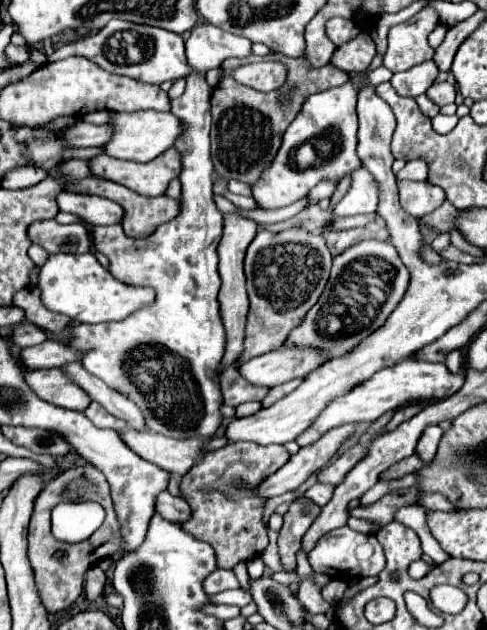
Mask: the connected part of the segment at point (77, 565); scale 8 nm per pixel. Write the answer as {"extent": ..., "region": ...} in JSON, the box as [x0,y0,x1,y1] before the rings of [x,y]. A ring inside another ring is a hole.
{"extent":[28,464,120,614],"region":[[[86,464],[86,468],[82,468],[82,466],[70,468],[48,480],[48,484],[44,486],[44,490],[40,492],[40,496],[34,504],[34,514],[32,514],[30,530],[28,530],[28,560],[34,568],[34,582],[36,582],[38,594],[42,596],[42,604],[48,614],[66,610],[82,594],[84,572],[92,566],[92,562],[96,564],[102,558],[108,558],[110,554],[114,554],[120,546],[118,538],[120,538],[120,532],[118,532],[118,522],[116,522],[116,514],[114,514],[114,506],[112,506],[112,498],[110,498],[110,488],[108,488],[108,482],[102,472],[98,472],[94,466]],[[78,478],[84,478],[86,482],[90,482],[90,488],[94,488],[94,492],[98,492],[98,496],[94,496],[94,500],[104,506],[106,520],[90,536],[90,540],[84,540],[82,544],[62,544],[60,540],[54,540],[54,536],[52,536],[50,512],[62,500],[62,492],[66,492],[66,484],[70,484],[70,480],[78,480]]]}

